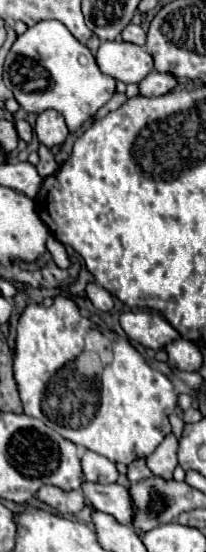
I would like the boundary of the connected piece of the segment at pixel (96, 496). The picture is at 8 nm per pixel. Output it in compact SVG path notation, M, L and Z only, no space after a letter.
M83 479L81 489L83 489L83 495L87 497L87 501L95 509L113 515L119 523L131 523L133 505L131 505L131 497L129 497L127 487L117 485L117 483L111 483L111 485L91 483L91 481Z

